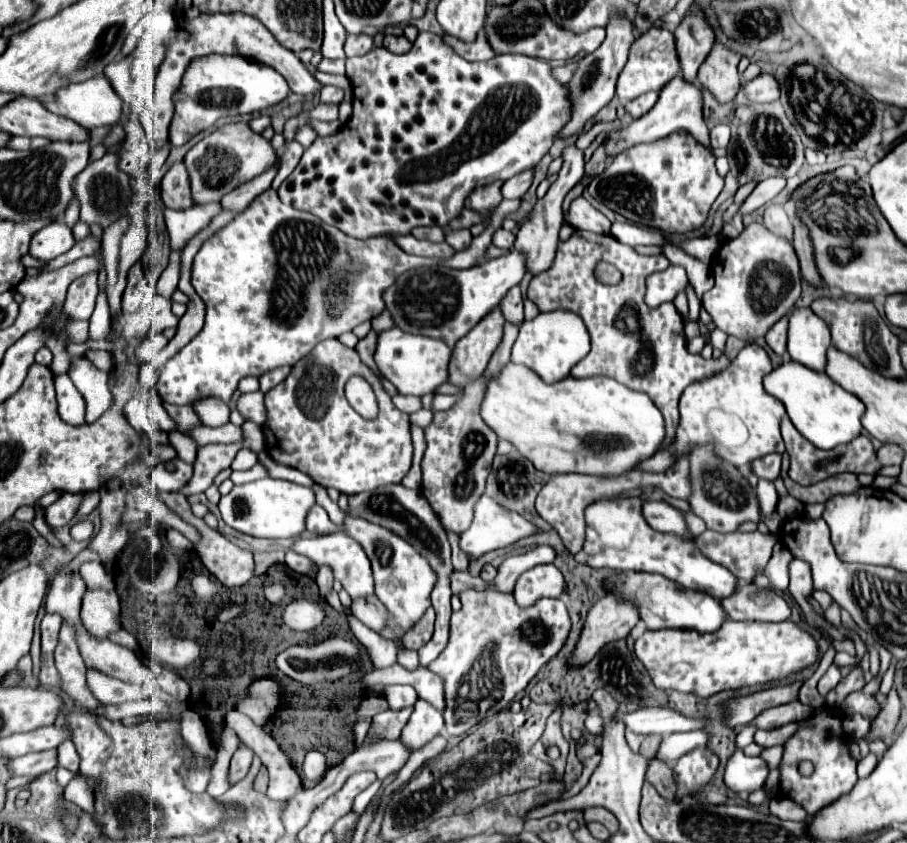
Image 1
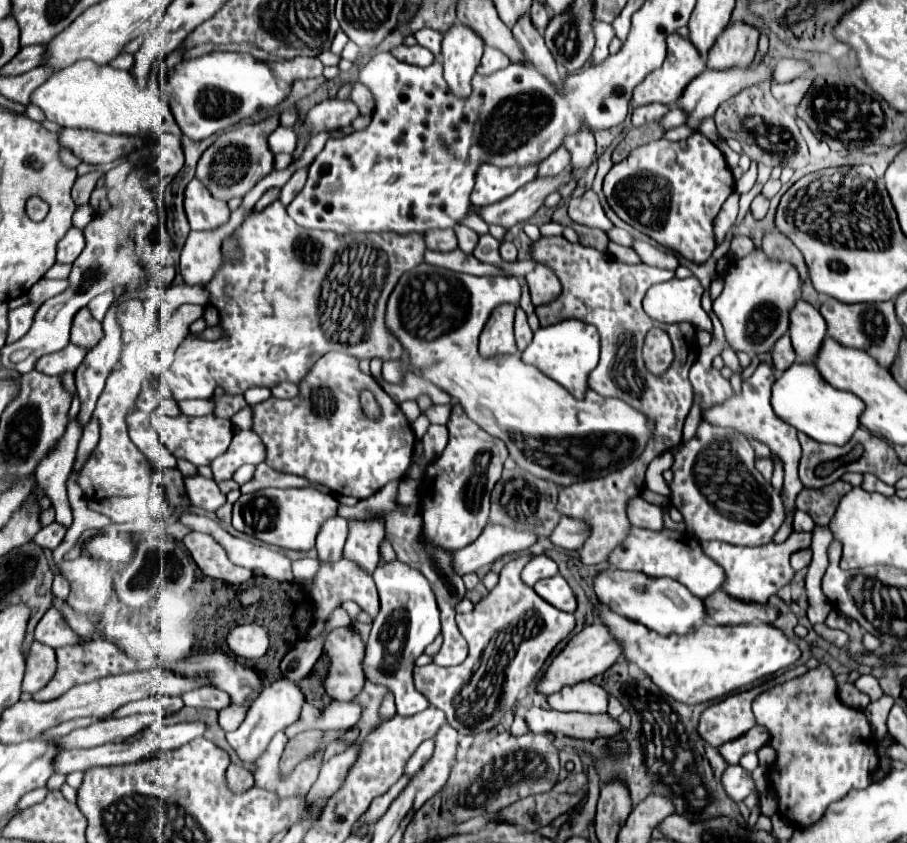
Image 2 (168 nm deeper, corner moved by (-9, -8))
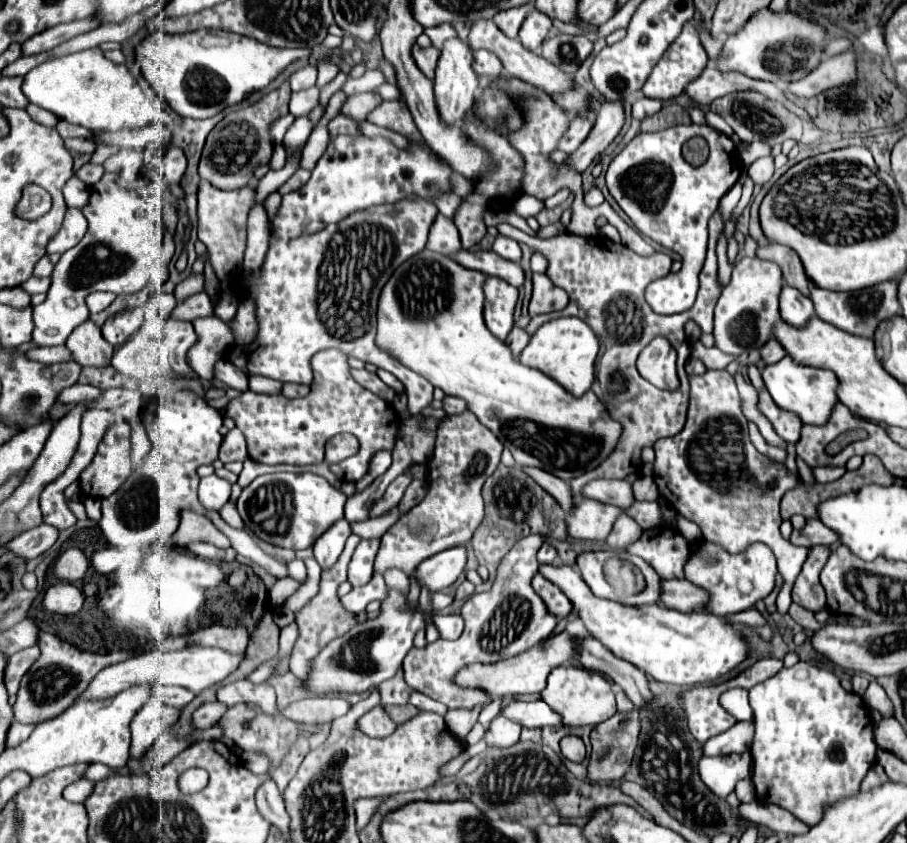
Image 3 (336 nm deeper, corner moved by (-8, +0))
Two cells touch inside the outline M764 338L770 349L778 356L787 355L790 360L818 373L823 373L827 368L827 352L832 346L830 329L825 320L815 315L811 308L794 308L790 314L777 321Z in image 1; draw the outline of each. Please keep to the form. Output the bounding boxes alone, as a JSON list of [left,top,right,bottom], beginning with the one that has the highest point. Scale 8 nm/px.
[[787,308,832,373],[764,315,788,356]]

